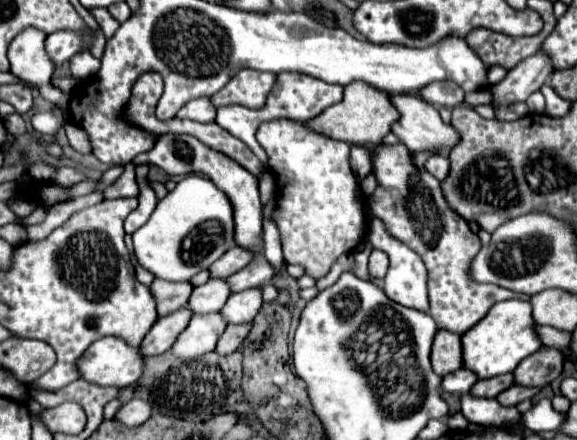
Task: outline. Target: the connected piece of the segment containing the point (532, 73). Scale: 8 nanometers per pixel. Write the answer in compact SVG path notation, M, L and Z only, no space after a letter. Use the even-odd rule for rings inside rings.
M542 52L522 60L506 74L502 82L490 86L492 104L510 106L516 102L526 102L526 98L546 82L550 72L554 72L554 68Z

